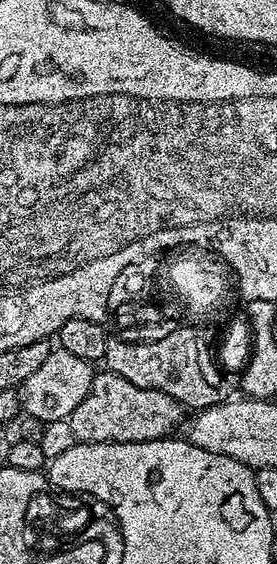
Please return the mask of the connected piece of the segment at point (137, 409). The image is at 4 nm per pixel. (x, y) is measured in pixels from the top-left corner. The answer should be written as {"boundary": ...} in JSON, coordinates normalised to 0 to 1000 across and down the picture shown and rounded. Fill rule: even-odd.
{"boundary":[[[397,656],[347,658],[336,677],[321,677],[321,699],[292,706],[278,727],[249,741],[256,766],[289,787],[448,787],[451,784],[538,784],[542,780],[581,780],[621,771],[617,766],[646,750],[664,750],[661,736],[668,725],[639,706],[596,699],[581,691],[538,691],[509,684],[480,684],[466,670],[437,670],[437,663]]]}

